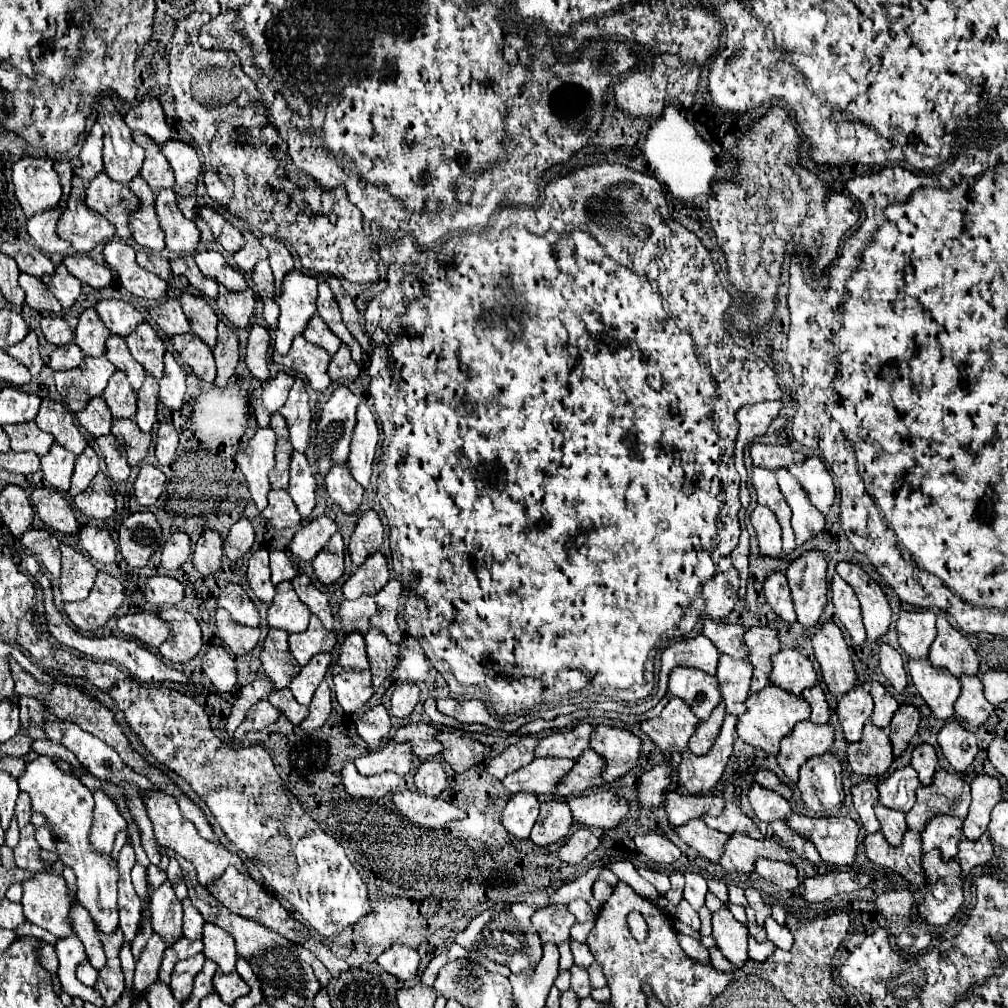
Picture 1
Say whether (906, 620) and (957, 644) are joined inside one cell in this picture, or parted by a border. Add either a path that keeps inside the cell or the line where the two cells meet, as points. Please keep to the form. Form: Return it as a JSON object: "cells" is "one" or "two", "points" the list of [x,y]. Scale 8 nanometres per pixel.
{"cells":"two","points":[[928,656],[930,647],[932,646],[932,643],[934,642],[934,639],[937,635],[937,613]]}

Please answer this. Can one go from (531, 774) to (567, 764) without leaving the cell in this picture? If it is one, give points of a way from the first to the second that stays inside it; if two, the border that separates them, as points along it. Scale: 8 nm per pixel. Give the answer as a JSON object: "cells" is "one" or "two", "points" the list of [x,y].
{"cells":"one","points":[[549,766]]}

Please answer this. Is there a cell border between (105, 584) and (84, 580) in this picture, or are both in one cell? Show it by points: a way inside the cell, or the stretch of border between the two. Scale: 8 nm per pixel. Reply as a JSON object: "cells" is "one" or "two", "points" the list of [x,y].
{"cells":"two","points":[[65,602],[76,602],[86,599],[92,592],[92,587],[94,587],[100,568]]}

